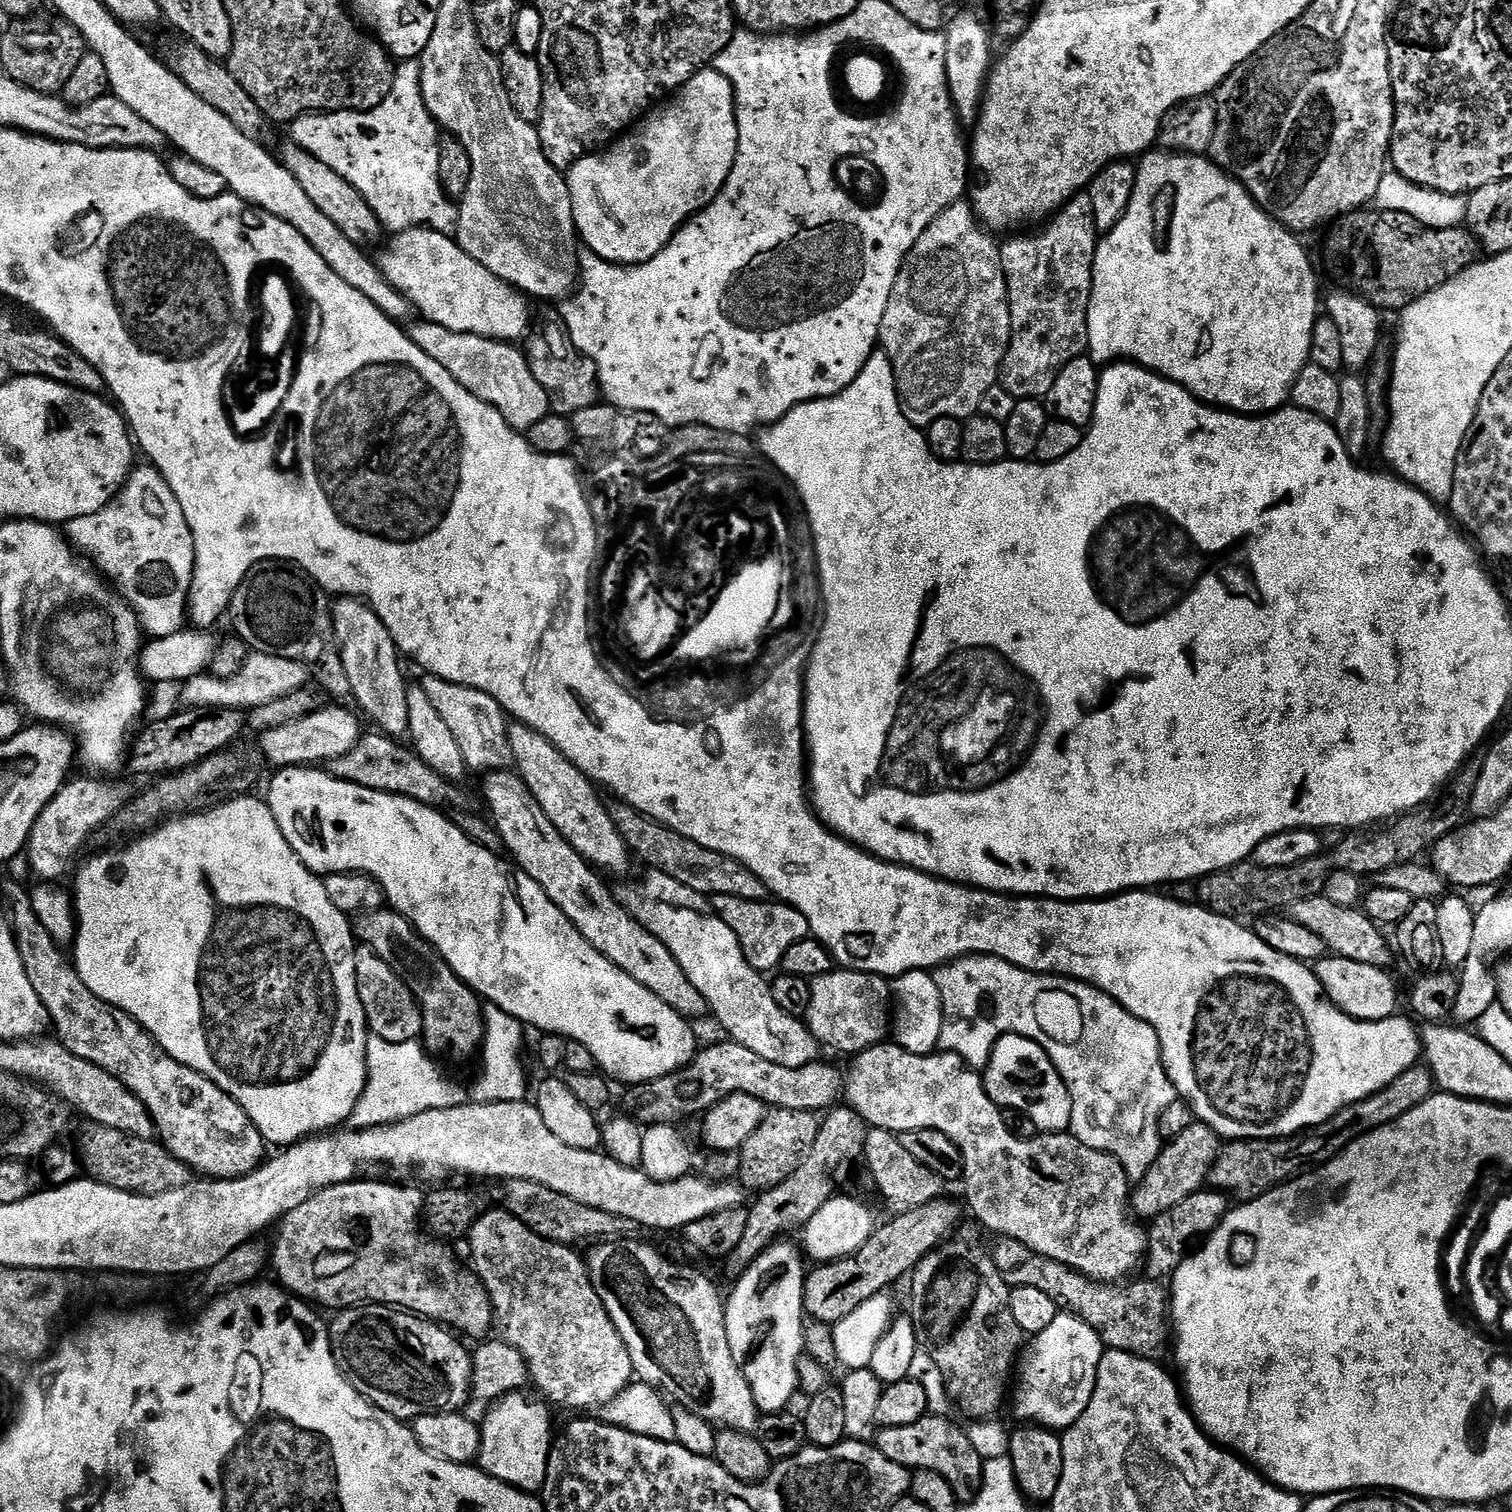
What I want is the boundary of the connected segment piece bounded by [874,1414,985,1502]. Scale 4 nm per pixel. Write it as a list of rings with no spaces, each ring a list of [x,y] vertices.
[[[929,1414],[918,1422],[910,1422],[910,1426],[880,1428],[877,1433],[874,1447],[886,1454],[890,1462],[898,1462],[909,1470],[929,1468],[942,1474],[942,1478],[950,1482],[957,1501],[973,1500],[980,1493],[985,1459],[978,1454],[978,1450],[974,1450],[974,1442],[970,1442],[968,1432],[960,1429],[954,1421],[947,1420],[944,1416]]]

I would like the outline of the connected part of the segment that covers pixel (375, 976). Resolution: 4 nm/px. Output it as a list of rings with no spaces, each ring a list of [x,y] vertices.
[[[363,946],[356,949],[356,989],[371,1035],[391,1044],[401,1044],[416,1040],[423,1033],[424,1016],[404,979],[394,974],[394,970],[390,970],[390,966],[386,966],[378,954]]]

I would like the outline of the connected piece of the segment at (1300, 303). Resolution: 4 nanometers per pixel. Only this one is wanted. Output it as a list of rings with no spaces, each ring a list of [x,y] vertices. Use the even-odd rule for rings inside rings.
[[[1152,150],[1143,157],[1142,163],[1144,163],[1144,165],[1139,165],[1139,167],[1136,168],[1136,185],[1134,186],[1134,194],[1130,198],[1130,206],[1126,210],[1126,214],[1122,214],[1118,226],[1114,226],[1096,246],[1094,270],[1092,271],[1092,293],[1090,294],[1090,306],[1088,307],[1088,352],[1092,354],[1094,354],[1094,352],[1109,352],[1112,358],[1123,357],[1120,355],[1122,355],[1123,352],[1128,352],[1127,359],[1129,361],[1139,364],[1141,368],[1147,368],[1149,372],[1154,372],[1166,380],[1173,380],[1176,384],[1181,384],[1191,396],[1204,401],[1204,403],[1209,406],[1215,406],[1220,410],[1239,412],[1246,416],[1262,416],[1285,407],[1285,405],[1289,403],[1292,395],[1292,387],[1298,378],[1298,374],[1310,362],[1308,355],[1310,354],[1312,331],[1318,319],[1318,313],[1316,313],[1316,272],[1312,269],[1312,260],[1308,257],[1307,250],[1296,241],[1299,239],[1297,239],[1293,233],[1282,227],[1276,220],[1273,220],[1268,213],[1262,211],[1254,202],[1251,194],[1247,192],[1233,176],[1229,176],[1227,172],[1221,171],[1216,164],[1213,164],[1207,155],[1177,154],[1163,150]]]

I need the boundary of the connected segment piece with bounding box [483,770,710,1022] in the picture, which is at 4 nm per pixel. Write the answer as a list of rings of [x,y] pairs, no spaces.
[[[501,770],[487,773],[483,780],[484,800],[488,803],[489,814],[487,813],[487,815],[494,825],[496,833],[500,835],[507,855],[514,861],[515,867],[519,868],[521,872],[525,872],[530,878],[534,878],[534,882],[538,882],[538,886],[542,886],[542,890],[546,890],[550,902],[554,902],[554,906],[558,906],[558,910],[562,910],[562,914],[566,914],[566,918],[570,918],[570,922],[582,934],[582,938],[586,938],[586,942],[590,942],[590,946],[594,946],[594,950],[601,952],[607,960],[614,962],[614,966],[618,966],[618,970],[630,974],[630,978],[634,978],[634,982],[646,986],[646,990],[650,990],[650,994],[658,994],[658,998],[662,998],[662,1002],[666,1002],[666,1006],[670,1006],[679,1016],[692,1022],[696,1022],[699,1016],[707,1017],[710,1009],[706,998],[702,998],[702,994],[698,994],[698,990],[694,990],[694,982],[690,982],[690,978],[682,970],[682,966],[678,966],[674,954],[670,954],[670,950],[666,950],[664,943],[658,938],[654,938],[654,934],[650,934],[650,930],[646,930],[632,918],[632,915],[624,909],[624,905],[620,903],[617,893],[611,892],[599,880],[601,877],[598,875],[597,869],[582,859],[574,848],[562,838],[562,834],[558,834],[558,830],[550,822],[550,818],[546,818],[542,806],[538,806],[538,798],[534,798],[534,794],[530,794],[530,790],[521,776],[512,770]]]

